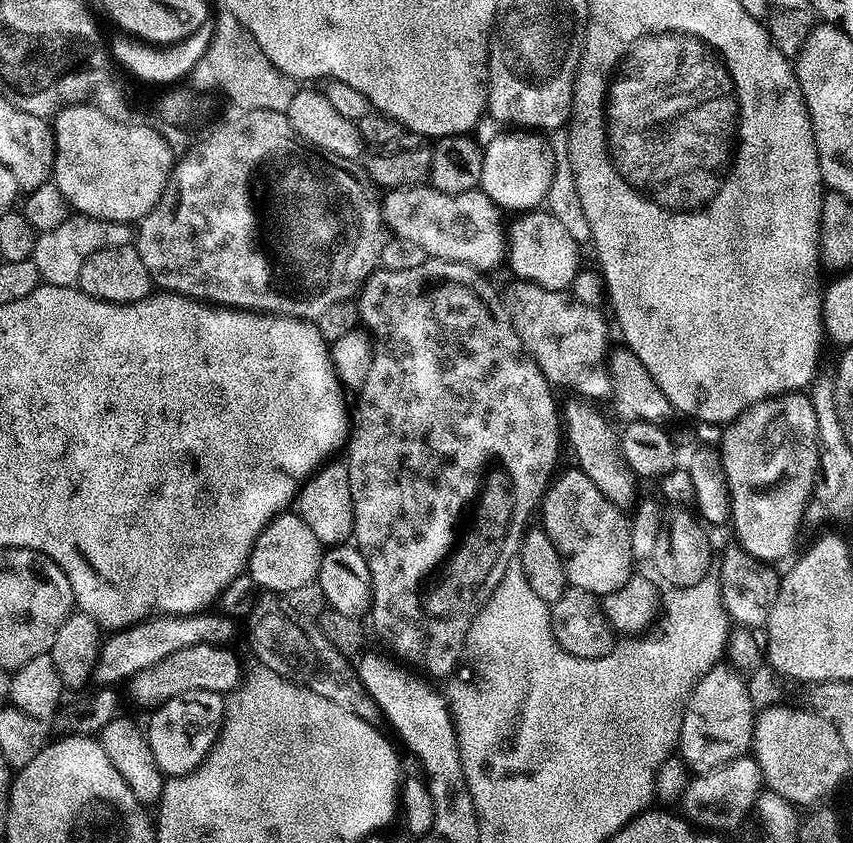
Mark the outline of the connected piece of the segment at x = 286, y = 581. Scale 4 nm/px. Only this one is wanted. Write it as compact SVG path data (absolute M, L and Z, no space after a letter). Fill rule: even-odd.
M285 510L270 521L254 542L248 559L247 575L256 583L257 589L265 593L282 594L294 590L305 582L314 582L324 557L325 549L314 538L310 526L302 522L295 511Z

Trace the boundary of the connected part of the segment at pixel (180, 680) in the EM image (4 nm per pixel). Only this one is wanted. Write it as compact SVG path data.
M209 644L186 646L182 650L174 650L174 654L166 654L161 661L146 666L132 675L127 681L126 689L132 700L140 708L154 710L170 698L182 694L186 690L210 690L226 694L237 687L242 676L240 664L232 653L231 647L215 648Z

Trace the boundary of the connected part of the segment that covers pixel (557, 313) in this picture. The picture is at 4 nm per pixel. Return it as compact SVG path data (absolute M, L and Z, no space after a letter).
M516 282L508 292L506 319L520 339L521 348L540 367L549 384L557 389L573 388L580 395L577 397L592 402L607 397L610 390L603 364L608 328L602 313L600 308L586 306L564 292L546 290L531 282Z

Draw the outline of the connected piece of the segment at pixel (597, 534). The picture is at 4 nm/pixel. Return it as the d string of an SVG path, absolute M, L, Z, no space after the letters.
M575 466L569 468L569 472L562 473L560 477L557 475L547 485L538 505L538 517L540 516L541 520L539 523L548 535L552 547L556 549L557 556L560 557L560 562L564 566L565 581L573 588L590 590L594 595L603 598L618 590L634 574L630 524L625 517L624 520L620 517L623 515L613 508L610 501L598 490L598 486L594 486L594 482L586 478L586 474L582 474Z

